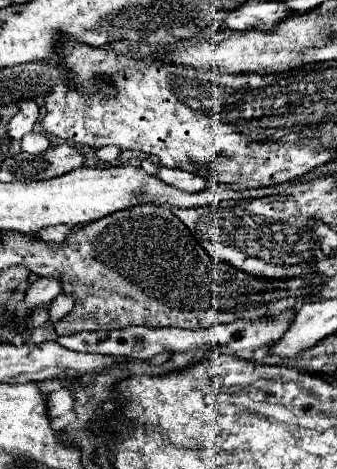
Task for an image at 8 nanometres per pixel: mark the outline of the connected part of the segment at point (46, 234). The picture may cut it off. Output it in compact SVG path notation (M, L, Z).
M58 224L58 226L46 226L42 230L38 230L38 236L44 240L44 242L54 242L54 244L62 244L66 240L66 236L70 234L70 226L64 226L64 224Z

